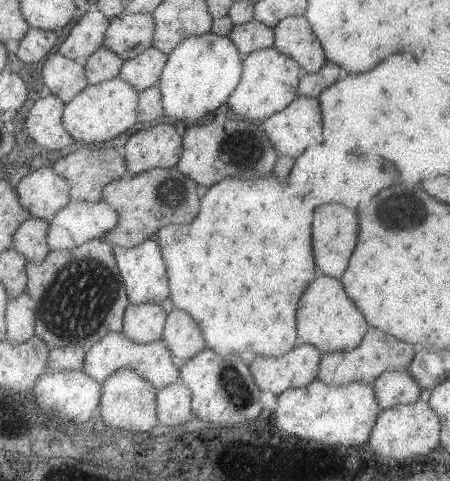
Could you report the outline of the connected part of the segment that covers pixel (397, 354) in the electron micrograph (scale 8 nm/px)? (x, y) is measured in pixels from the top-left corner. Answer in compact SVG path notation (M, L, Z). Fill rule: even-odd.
M368 326L361 342L353 350L320 355L316 379L329 386L345 386L353 381L371 385L386 370L406 370L414 357L415 350L415 347Z

